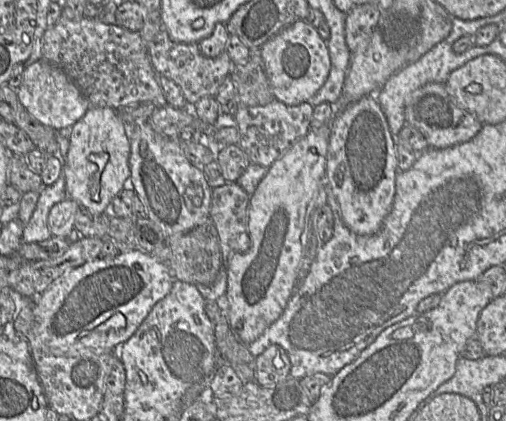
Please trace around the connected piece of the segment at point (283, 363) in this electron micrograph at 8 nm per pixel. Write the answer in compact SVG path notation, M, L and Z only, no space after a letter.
M269 345L255 359L254 381L263 388L273 388L286 380L290 371L290 360L279 345Z

